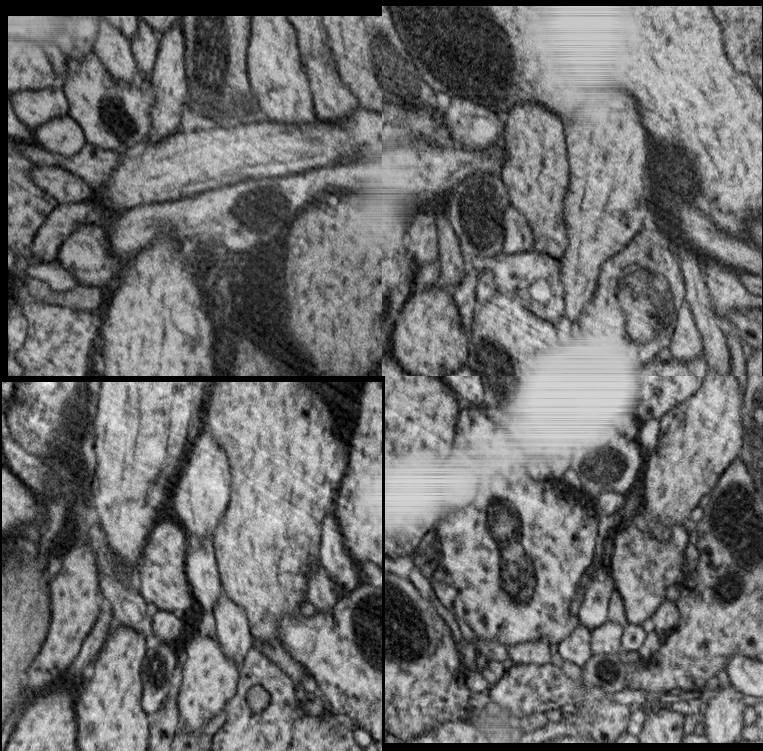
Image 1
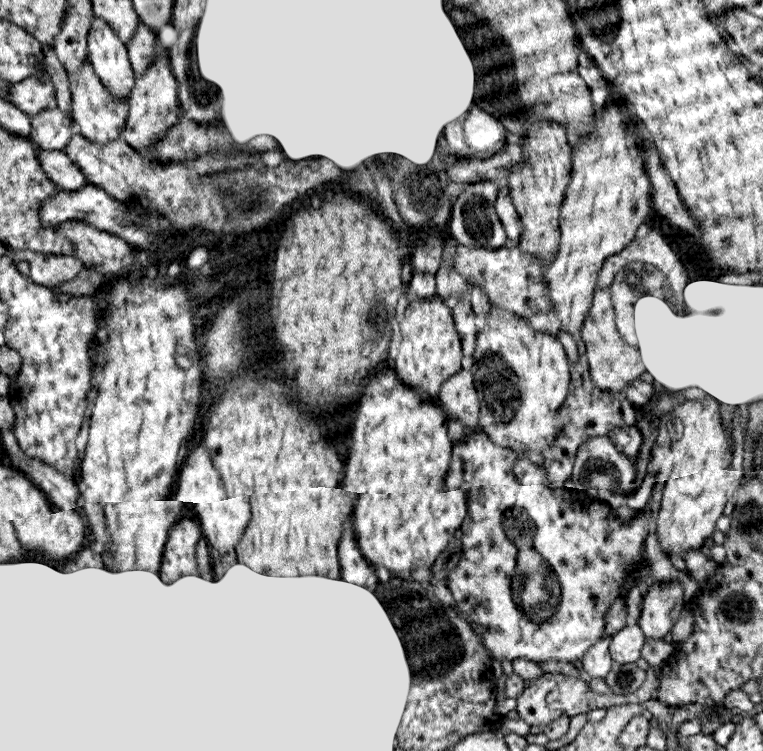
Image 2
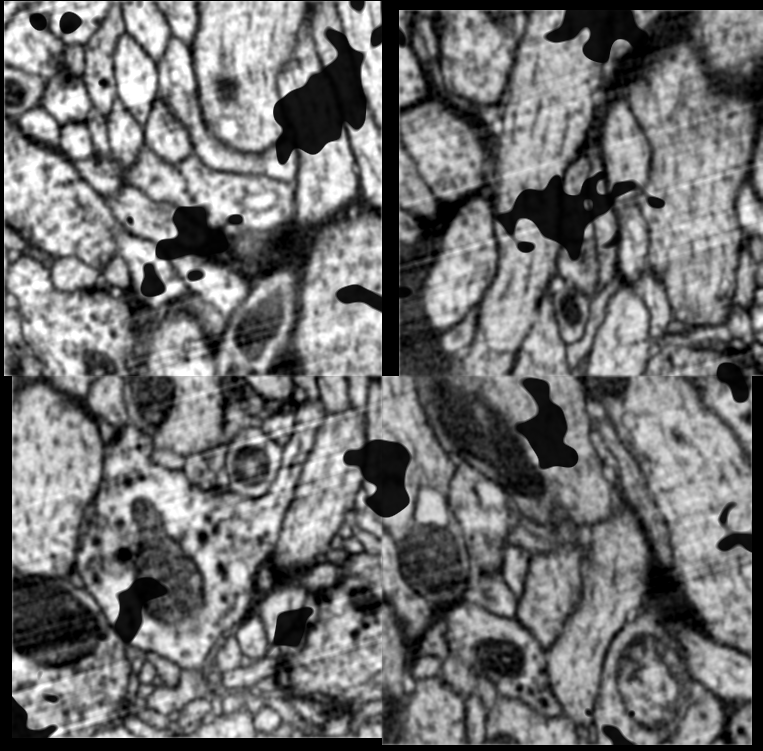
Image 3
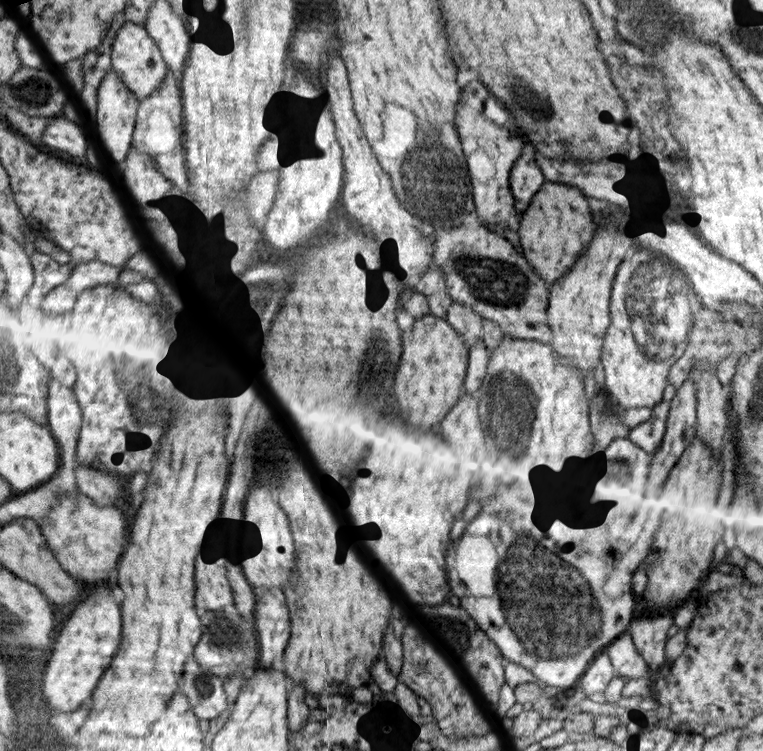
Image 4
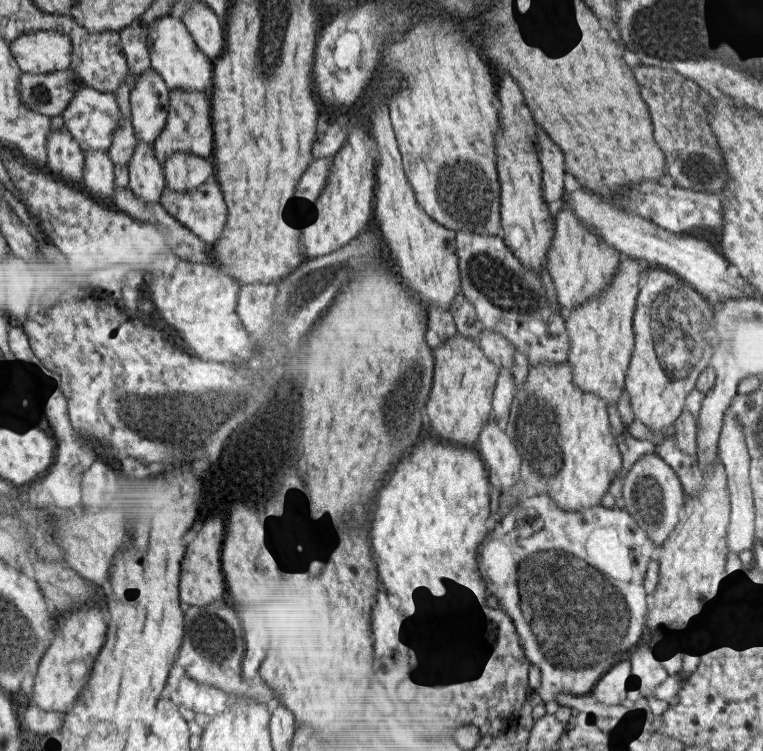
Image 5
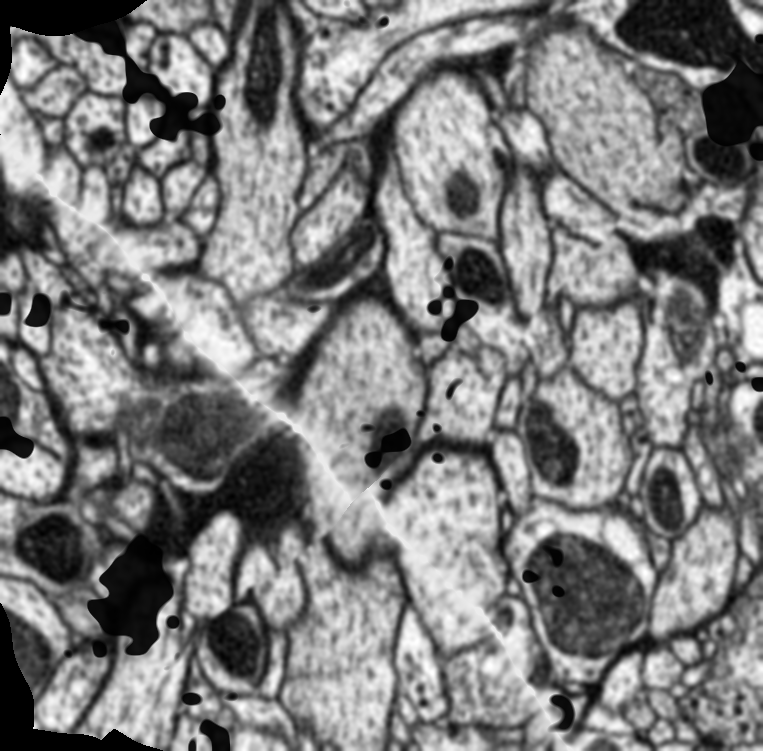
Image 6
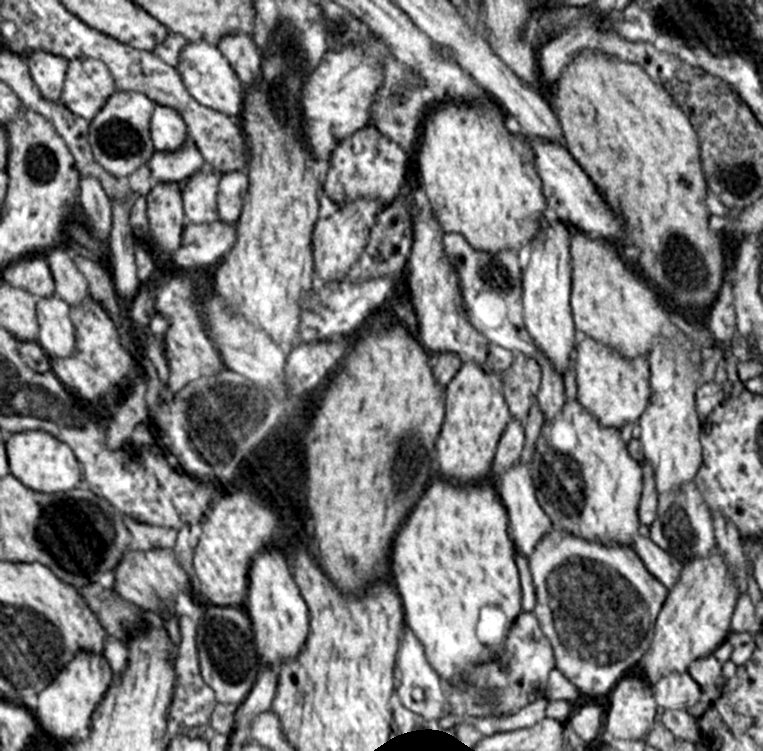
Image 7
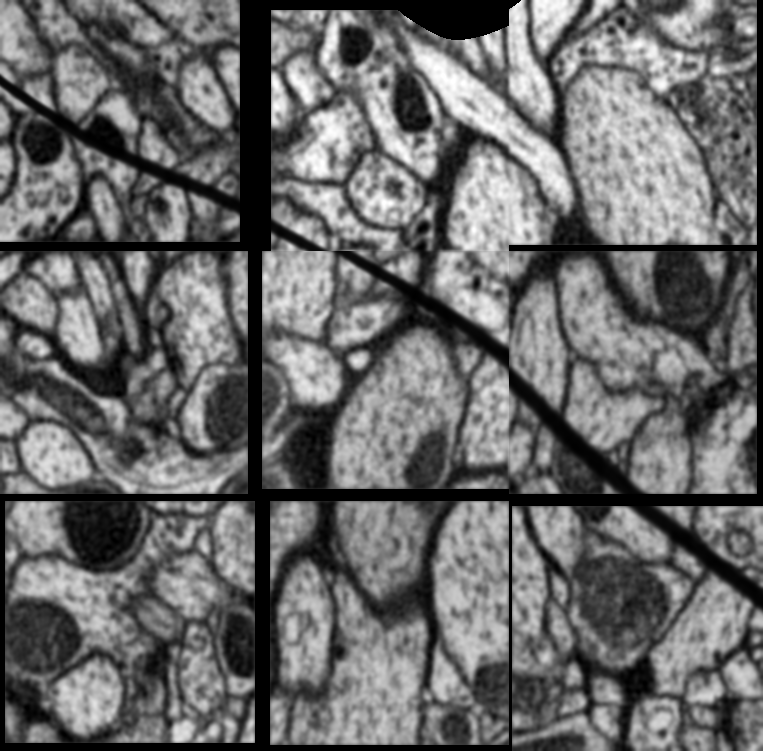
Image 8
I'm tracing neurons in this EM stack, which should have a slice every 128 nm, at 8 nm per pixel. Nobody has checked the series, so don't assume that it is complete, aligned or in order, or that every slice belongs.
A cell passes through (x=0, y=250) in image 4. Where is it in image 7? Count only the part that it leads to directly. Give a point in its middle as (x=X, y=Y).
(x=57, y=332)

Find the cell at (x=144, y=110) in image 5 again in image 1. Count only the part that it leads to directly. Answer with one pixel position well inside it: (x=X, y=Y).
(x=114, y=50)

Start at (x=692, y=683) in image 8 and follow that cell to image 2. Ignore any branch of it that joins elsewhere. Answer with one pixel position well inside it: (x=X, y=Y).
(x=626, y=646)

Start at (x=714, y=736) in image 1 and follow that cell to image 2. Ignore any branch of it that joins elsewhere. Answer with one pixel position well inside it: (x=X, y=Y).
(x=747, y=745)

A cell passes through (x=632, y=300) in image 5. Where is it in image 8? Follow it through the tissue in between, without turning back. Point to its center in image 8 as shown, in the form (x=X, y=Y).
(x=603, y=421)

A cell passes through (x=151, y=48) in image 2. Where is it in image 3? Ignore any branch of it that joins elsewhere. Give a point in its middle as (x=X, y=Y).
(x=178, y=88)

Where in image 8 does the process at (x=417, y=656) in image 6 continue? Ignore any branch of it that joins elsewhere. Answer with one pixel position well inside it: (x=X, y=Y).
(x=445, y=682)

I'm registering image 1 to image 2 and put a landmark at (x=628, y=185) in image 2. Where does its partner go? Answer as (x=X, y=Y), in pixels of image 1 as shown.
(x=638, y=190)

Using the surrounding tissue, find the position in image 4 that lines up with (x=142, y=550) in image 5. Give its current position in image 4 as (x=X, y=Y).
(x=164, y=556)

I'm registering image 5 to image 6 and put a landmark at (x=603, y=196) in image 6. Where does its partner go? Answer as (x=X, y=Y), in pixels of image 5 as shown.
(x=616, y=195)

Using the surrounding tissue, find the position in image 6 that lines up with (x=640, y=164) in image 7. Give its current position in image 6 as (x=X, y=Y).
(x=627, y=165)

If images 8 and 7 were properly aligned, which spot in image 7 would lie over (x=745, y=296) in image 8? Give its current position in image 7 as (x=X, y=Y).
(x=757, y=294)

